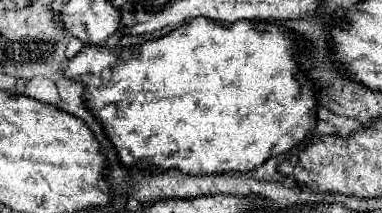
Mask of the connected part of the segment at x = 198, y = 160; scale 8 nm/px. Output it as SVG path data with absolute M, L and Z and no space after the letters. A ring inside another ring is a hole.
M193 19L169 35L161 39L153 39L141 45L133 45L129 49L115 47L115 49L105 49L97 45L85 45L75 57L67 61L67 67L63 69L67 79L73 79L77 83L83 83L85 91L85 107L91 111L91 115L101 123L105 137L113 143L119 163L123 167L131 167L133 171L143 171L143 169L177 169L185 175L217 175L217 173L245 173L257 169L265 159L287 153L291 147L299 145L313 129L317 123L315 111L317 105L313 103L313 87L309 79L303 79L301 71L297 69L297 59L295 59L295 43L287 35L283 35L283 29L279 25L271 23L253 23L253 21L241 21L241 23L221 23L221 21L211 21L211 19Z

